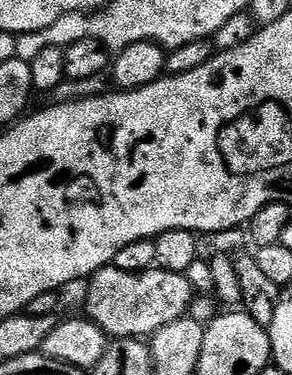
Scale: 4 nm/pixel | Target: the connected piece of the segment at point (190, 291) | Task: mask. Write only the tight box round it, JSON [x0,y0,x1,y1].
[85,266,196,338]

